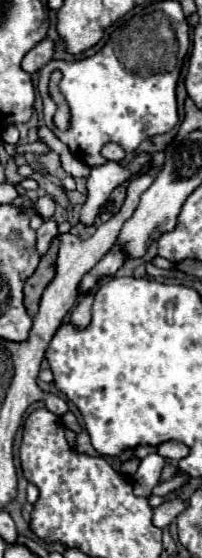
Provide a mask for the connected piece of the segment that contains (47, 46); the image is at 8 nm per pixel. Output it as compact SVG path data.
M45 38L25 54L25 58L21 62L21 68L29 74L35 74L37 70L41 70L51 60L51 56L53 56L53 42Z

